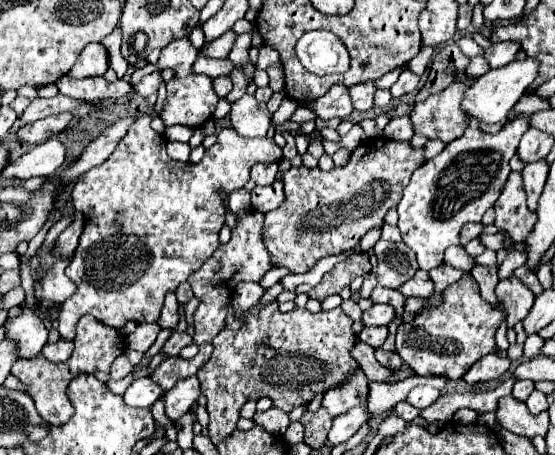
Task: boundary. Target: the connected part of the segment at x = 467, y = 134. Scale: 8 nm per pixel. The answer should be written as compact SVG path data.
M530 114L520 116L518 120L504 124L502 130L496 134L484 134L482 130L478 130L478 122L470 122L460 138L446 144L446 148L436 158L424 162L418 170L414 170L410 184L406 186L402 200L398 202L398 216L400 216L398 228L402 232L404 244L408 244L416 252L416 258L418 258L418 264L422 270L432 270L432 268L440 266L444 260L444 250L448 246L460 244L458 236L460 236L462 226L468 222L480 222L484 212L496 204L496 200L506 184L506 178L510 174L508 162L516 154L518 142L528 128L528 118L530 118Z

